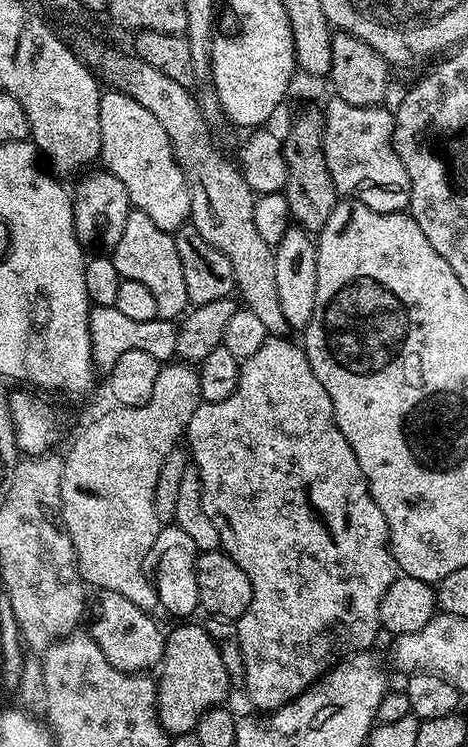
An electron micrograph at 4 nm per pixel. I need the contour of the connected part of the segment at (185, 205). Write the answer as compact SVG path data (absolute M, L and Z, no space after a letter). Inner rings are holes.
M108 90L101 95L98 106L98 118L100 119L100 129L102 130L102 146L100 147L99 159L104 160L103 167L122 182L128 191L128 203L135 211L147 214L152 221L162 230L175 233L179 228L185 227L189 223L192 211L190 210L190 190L186 186L186 178L182 170L176 165L176 159L172 153L172 143L162 130L162 122L146 110L134 98L130 98L125 92Z

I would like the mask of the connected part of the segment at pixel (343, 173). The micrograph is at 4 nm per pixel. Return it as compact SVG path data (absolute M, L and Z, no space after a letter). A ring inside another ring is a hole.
M332 98L329 99L328 105L323 105L322 111L324 114L324 153L326 154L326 166L330 170L330 178L334 182L337 193L341 197L351 198L362 202L366 206L370 206L370 210L378 210L379 212L403 212L411 205L412 195L410 194L410 174L406 174L406 166L402 166L402 158L398 158L396 147L392 139L394 138L394 130L396 129L396 117L391 111L387 112L387 107L377 106L352 106L350 102L342 102L341 100Z

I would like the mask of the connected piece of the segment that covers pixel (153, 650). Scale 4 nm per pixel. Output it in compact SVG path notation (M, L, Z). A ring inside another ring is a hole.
M101 591L97 596L100 597L96 600L96 617L92 620L90 635L106 656L106 662L123 672L147 673L155 669L163 658L166 637L163 631L160 633L161 625L150 614L138 610L134 602L122 598L122 594Z

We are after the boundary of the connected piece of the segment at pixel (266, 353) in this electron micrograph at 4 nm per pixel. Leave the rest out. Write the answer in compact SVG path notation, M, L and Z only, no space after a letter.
M287 335L267 336L262 346L258 346L258 350L254 350L254 354L250 354L241 363L240 377L230 398L213 404L201 402L194 410L194 418L190 418L186 433L186 448L190 453L191 463L196 465L202 478L202 506L206 510L206 518L210 518L210 522L214 522L214 527L218 530L220 548L230 558L234 558L234 562L238 562L238 566L246 570L246 578L250 578L250 606L246 614L235 621L236 640L240 644L244 663L243 691L248 692L249 702L256 707L253 709L264 714L275 712L291 700L297 700L341 660L371 649L368 647L375 642L376 632L381 631L380 603L398 575L396 559L392 557L392 549L388 547L386 518L382 510L378 510L370 494L368 483L362 474L362 466L358 466L354 450L350 450L350 442L346 442L342 430L338 430L330 394L326 394L326 386L318 382L318 374L314 374L303 347L299 343L291 344L288 339Z

